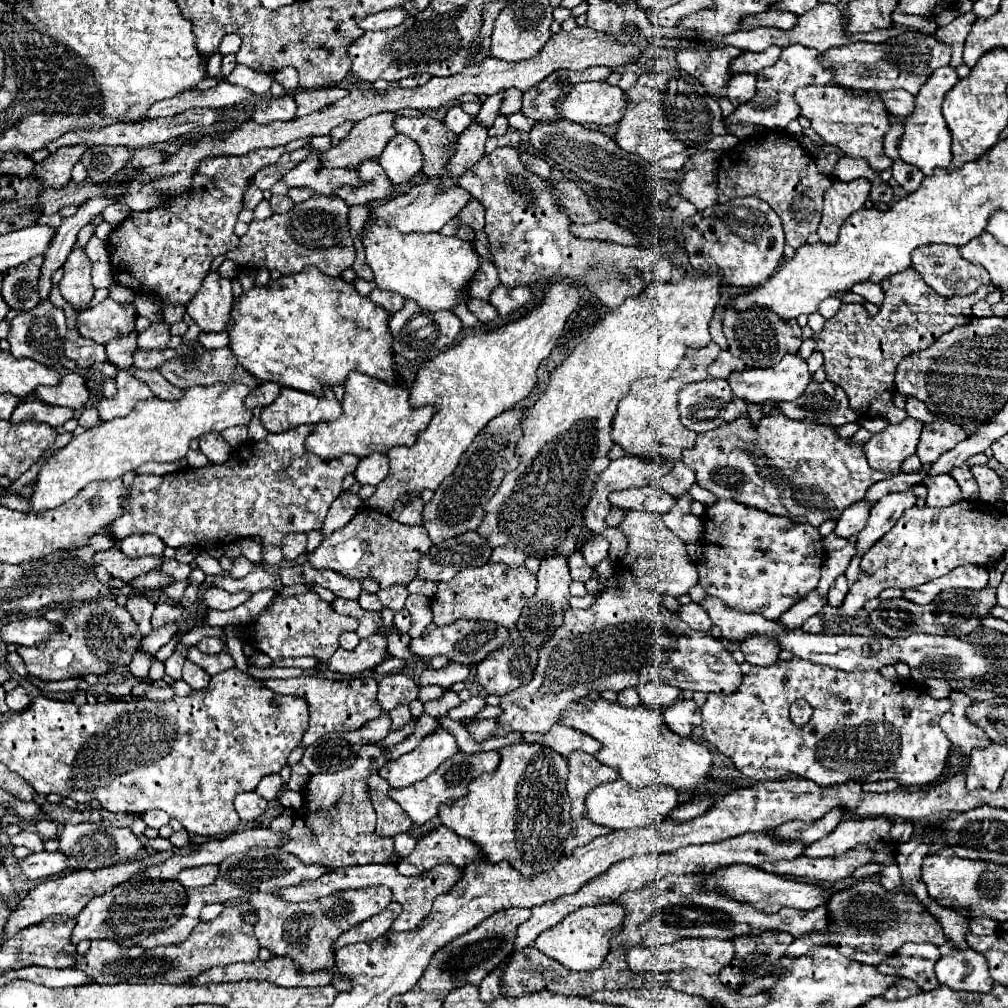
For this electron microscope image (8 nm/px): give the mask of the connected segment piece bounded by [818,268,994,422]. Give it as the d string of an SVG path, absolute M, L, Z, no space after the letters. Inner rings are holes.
M912 268L884 278L880 286L884 290L880 312L876 316L848 316L846 304L842 304L840 310L826 320L824 330L818 334L818 350L824 354L826 378L848 394L850 406L858 410L862 418L886 416L888 422L902 422L906 412L892 404L896 364L908 354L928 348L952 328L966 324L972 316L972 304L986 298L986 294L994 288L986 284L970 296L942 298L926 286L920 274Z

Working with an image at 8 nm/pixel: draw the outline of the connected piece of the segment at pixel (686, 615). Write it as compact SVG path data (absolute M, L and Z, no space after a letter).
M690 602L690 604L682 604L678 610L676 610L678 618L682 622L686 622L690 628L694 630L702 630L702 632L708 632L712 628L712 622L708 618L708 614L704 614L702 606L696 604L696 602Z

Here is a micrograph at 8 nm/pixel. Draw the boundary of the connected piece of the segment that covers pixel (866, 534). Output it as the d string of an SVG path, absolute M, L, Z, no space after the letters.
M908 490L900 494L888 494L888 498L882 498L872 506L872 514L868 518L866 528L856 538L856 552L862 556L866 554L886 532L892 530L896 520L906 508L912 508L916 504L916 496Z

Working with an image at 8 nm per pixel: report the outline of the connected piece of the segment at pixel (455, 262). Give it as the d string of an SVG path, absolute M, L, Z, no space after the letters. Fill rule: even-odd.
M376 220L366 232L368 234L362 238L366 262L372 268L374 282L380 290L412 298L426 310L452 310L456 304L468 302L464 288L480 268L472 242L464 242L456 236L442 236L438 232L404 234L398 228L390 228L384 220Z

